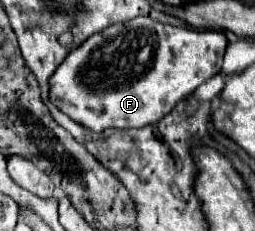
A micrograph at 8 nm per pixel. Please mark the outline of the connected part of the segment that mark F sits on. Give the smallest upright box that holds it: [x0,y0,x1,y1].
[49,17,227,133]

